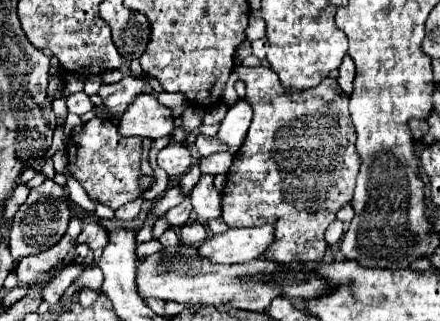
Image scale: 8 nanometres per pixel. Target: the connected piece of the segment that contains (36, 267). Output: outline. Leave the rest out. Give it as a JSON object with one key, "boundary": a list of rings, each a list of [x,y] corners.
{"boundary":[[[72,214],[68,230],[56,246],[52,246],[44,252],[22,258],[18,262],[18,268],[16,268],[20,284],[40,282],[56,264],[60,264],[66,258],[66,254],[76,246],[76,238],[78,238],[80,230],[82,230],[82,218],[78,214]]]}

